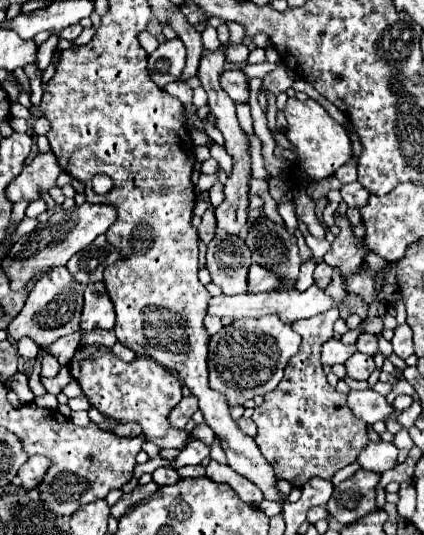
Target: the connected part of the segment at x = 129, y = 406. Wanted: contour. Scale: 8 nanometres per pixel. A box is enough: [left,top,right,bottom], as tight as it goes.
[67,345,193,449]

